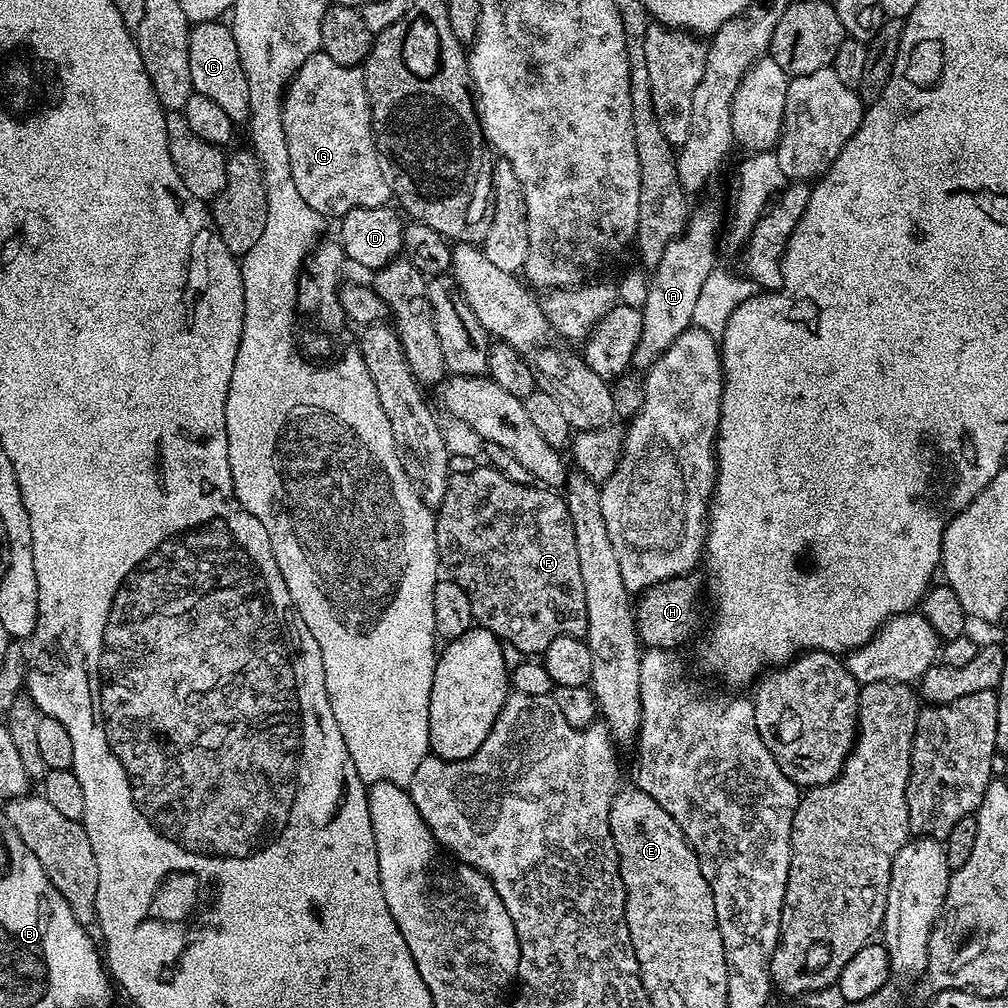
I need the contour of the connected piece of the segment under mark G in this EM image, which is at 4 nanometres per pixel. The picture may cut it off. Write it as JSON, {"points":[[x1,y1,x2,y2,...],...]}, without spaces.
{"points":[[322,50,306,58,284,93,282,130,286,130,294,186,320,216,339,218,362,206,382,208,393,199,372,131,363,67,342,66]]}

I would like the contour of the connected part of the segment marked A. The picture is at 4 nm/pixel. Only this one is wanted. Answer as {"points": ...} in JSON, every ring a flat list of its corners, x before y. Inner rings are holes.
{"points":[[714,208,696,209,689,215,682,236,666,246,658,265,649,277,643,314,642,334,633,352,631,367,646,372,685,329,693,325,695,303,701,294,702,285,716,267,716,242,722,232,724,220]]}

